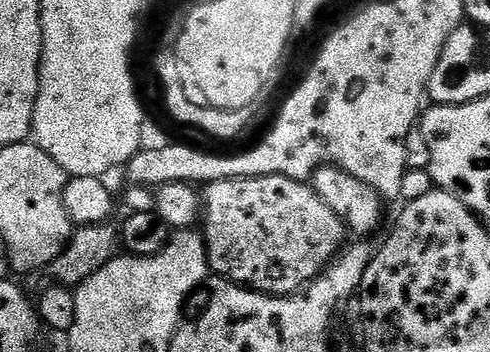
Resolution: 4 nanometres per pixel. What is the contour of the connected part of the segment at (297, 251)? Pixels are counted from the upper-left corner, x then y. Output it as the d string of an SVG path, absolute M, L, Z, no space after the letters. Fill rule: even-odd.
M278 174L259 176L258 178L228 178L227 180L208 183L203 190L203 233L205 248L209 255L209 265L214 275L221 274L217 276L235 282L239 286L258 290L260 294L275 294L278 296L296 294L297 291L303 290L308 282L320 276L321 271L341 253L347 242L347 239L345 239L345 234L347 235L345 221L323 202L321 197L313 191L312 185L308 181L284 178Z

